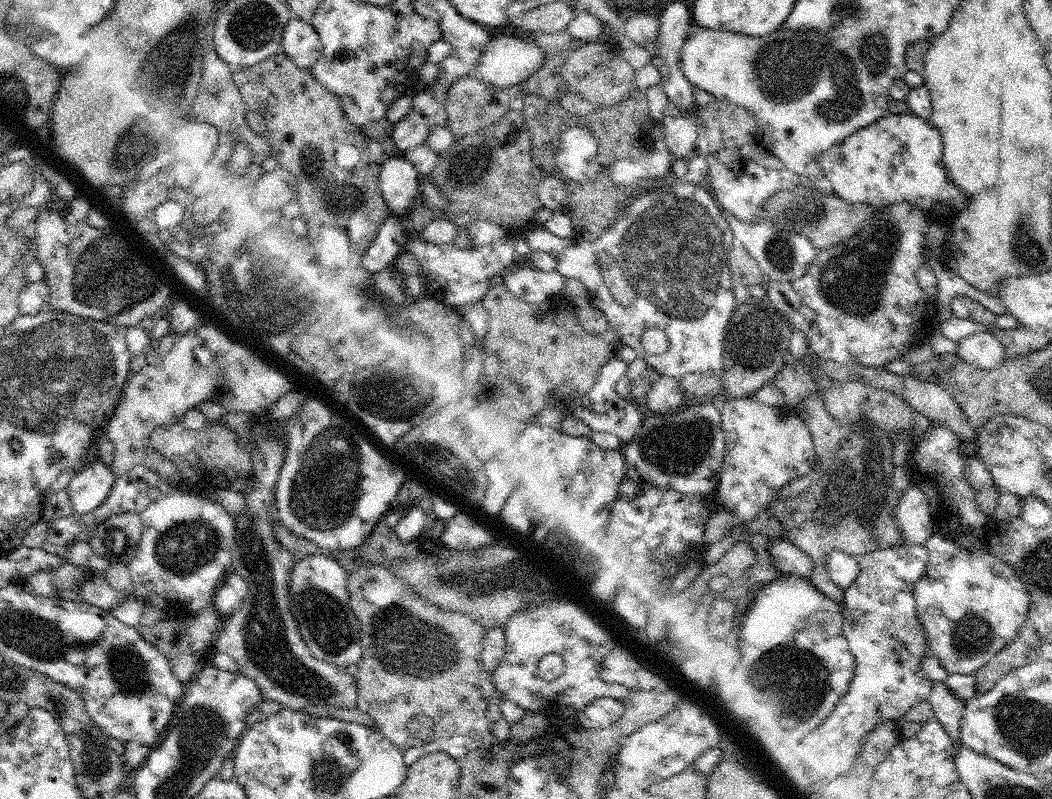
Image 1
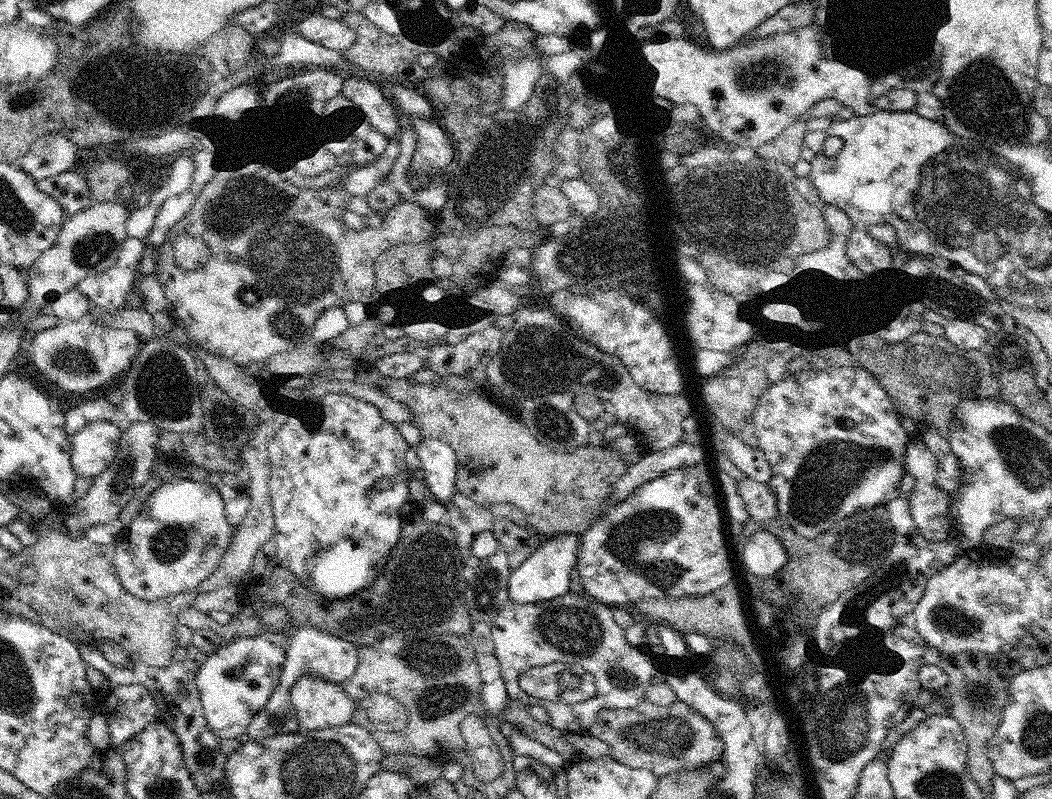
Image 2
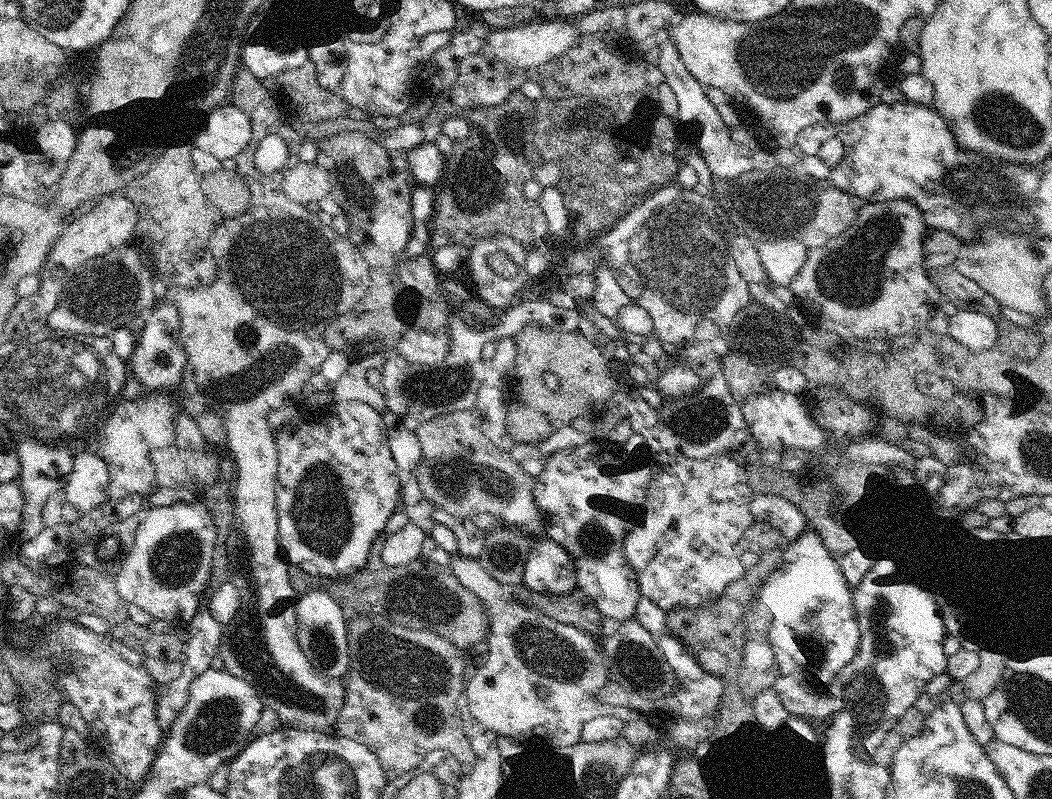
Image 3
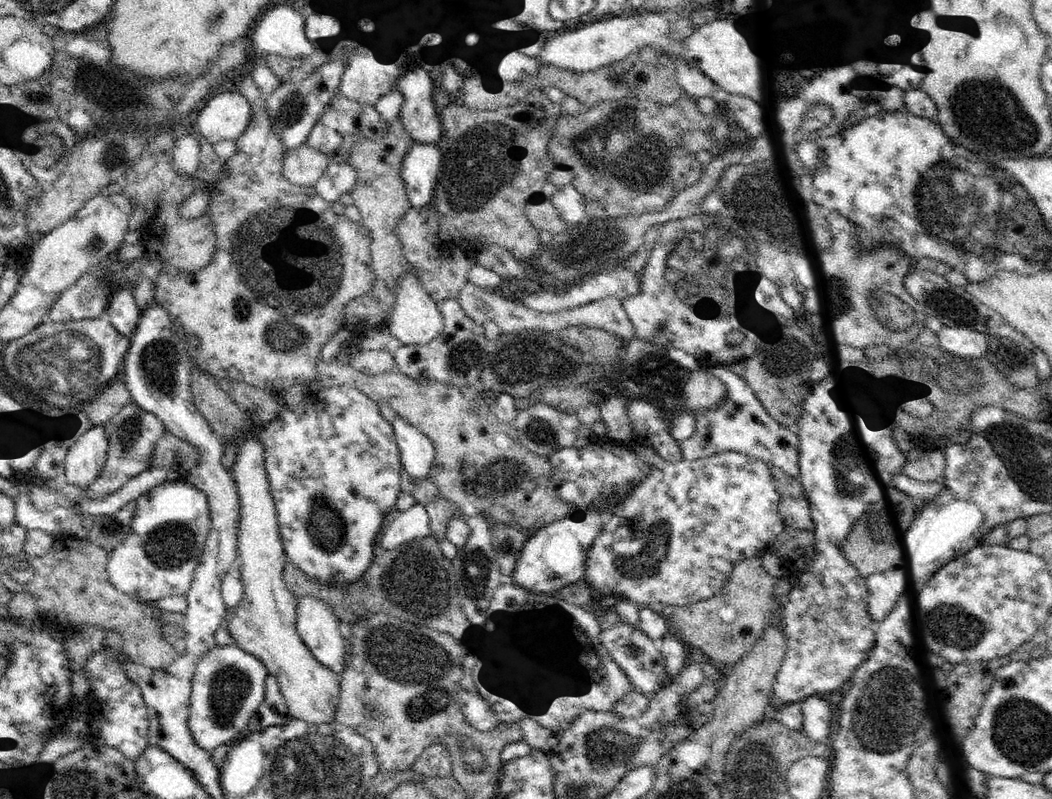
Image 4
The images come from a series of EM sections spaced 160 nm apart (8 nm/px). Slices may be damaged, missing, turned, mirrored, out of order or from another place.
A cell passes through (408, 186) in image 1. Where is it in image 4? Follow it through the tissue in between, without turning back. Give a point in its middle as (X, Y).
(418, 116)

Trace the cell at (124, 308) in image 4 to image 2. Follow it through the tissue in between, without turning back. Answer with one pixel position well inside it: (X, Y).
(109, 291)

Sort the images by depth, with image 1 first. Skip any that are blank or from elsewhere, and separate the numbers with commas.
1, 3, 4, 2

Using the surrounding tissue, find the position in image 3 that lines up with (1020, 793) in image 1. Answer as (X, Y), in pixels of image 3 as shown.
(1034, 769)

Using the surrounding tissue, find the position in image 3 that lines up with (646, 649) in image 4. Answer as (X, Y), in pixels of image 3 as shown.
(644, 663)

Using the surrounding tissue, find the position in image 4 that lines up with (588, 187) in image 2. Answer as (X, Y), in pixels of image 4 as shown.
(572, 191)

